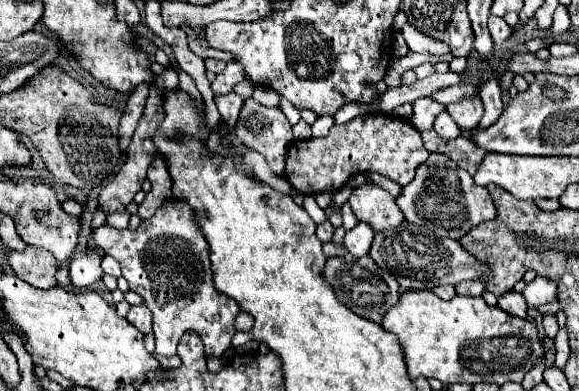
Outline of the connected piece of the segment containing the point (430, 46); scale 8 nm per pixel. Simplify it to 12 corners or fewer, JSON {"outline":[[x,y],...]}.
{"outline":[[409,23],[403,35],[411,51],[443,57],[443,41],[419,33]]}

